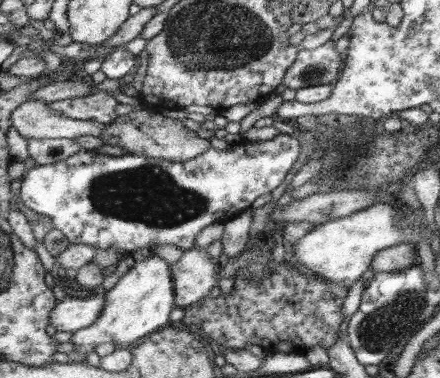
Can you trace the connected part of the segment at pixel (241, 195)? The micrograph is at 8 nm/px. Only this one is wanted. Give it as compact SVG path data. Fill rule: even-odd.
M280 133L276 137L266 141L247 141L242 139L240 142L232 144L231 149L218 150L211 147L202 153L201 156L195 157L190 161L183 161L182 163L144 156L114 156L106 153L96 153L94 150L83 150L60 162L32 167L22 180L19 199L32 211L50 217L53 228L58 229L64 234L71 244L91 245L95 249L110 249L113 247L126 256L132 255L137 249L142 247L153 248L158 245L176 245L176 247L188 251L192 249L196 236L204 227L208 227L208 225L214 223L226 224L238 213L250 208L254 200L258 199L260 195L271 193L276 187L280 187L280 184L284 181L284 177L288 175L288 171L292 169L292 165L298 159L299 149L299 141L294 138L294 135Z

